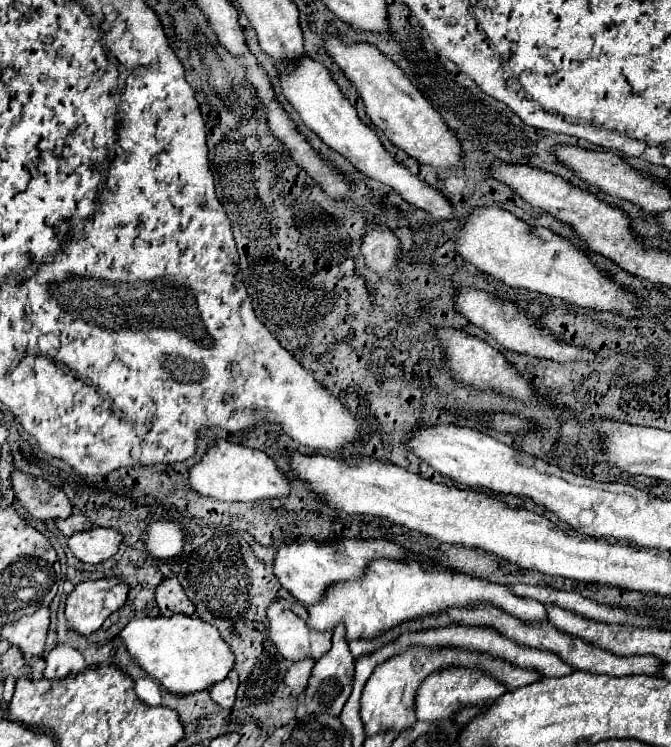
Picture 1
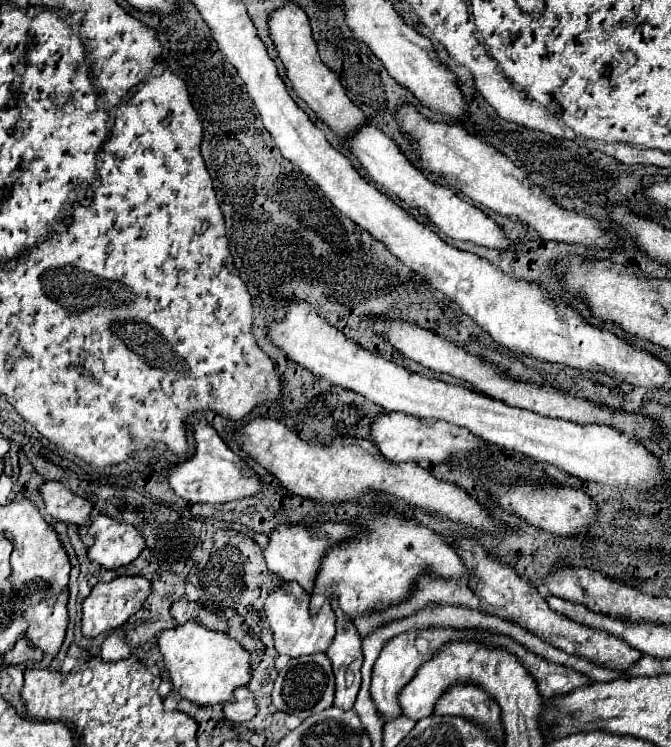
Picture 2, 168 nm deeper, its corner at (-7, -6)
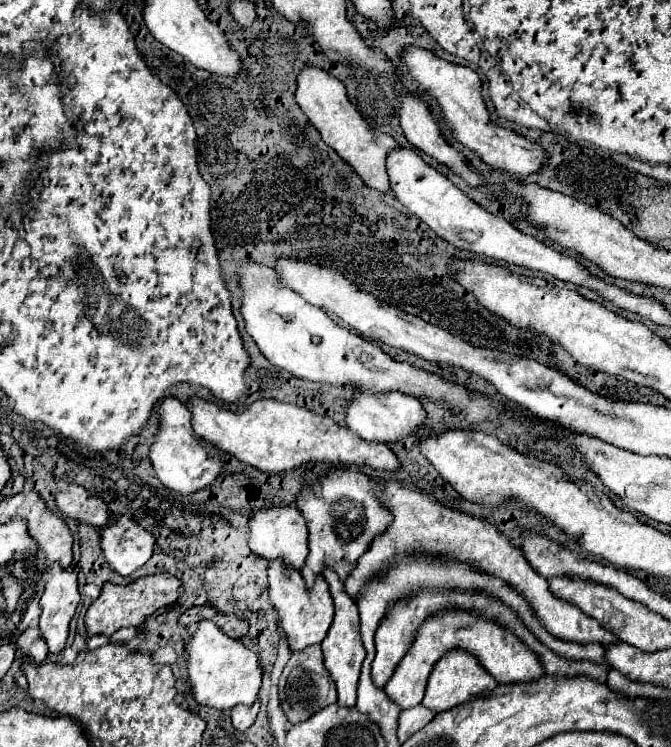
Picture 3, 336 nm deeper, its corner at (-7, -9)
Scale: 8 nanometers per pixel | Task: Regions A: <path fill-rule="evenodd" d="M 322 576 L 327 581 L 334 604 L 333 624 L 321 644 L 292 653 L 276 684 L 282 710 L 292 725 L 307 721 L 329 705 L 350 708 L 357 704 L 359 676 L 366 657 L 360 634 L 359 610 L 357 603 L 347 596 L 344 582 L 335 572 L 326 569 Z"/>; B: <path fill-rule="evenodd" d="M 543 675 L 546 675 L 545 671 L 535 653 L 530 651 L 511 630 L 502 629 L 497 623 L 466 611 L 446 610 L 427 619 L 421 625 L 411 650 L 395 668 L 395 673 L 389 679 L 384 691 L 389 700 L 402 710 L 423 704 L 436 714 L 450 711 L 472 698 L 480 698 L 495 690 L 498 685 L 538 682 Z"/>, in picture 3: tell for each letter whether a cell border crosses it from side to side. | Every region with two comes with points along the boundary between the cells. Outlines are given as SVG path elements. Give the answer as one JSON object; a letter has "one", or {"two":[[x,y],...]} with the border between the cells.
{"A":{"two":[[321,644],[323,664],[335,685],[337,693],[336,703]]},"B":{"two":[[498,684],[470,653],[461,649],[453,649],[447,652],[432,667],[422,703]]}}

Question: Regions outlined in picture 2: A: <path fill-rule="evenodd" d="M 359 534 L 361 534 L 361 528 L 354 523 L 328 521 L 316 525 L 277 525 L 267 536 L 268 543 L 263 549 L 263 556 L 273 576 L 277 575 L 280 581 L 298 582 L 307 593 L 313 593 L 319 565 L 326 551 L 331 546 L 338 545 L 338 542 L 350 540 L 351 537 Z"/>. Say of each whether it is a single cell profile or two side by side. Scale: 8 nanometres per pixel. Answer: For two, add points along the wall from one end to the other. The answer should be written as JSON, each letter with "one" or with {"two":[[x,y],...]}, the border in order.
{"A":"one"}

